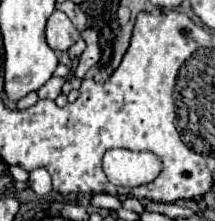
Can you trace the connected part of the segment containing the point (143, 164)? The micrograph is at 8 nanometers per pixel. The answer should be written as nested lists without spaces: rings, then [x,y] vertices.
[[[113,148],[103,156],[103,172],[112,184],[134,188],[153,182],[159,176],[161,160],[149,152]]]

